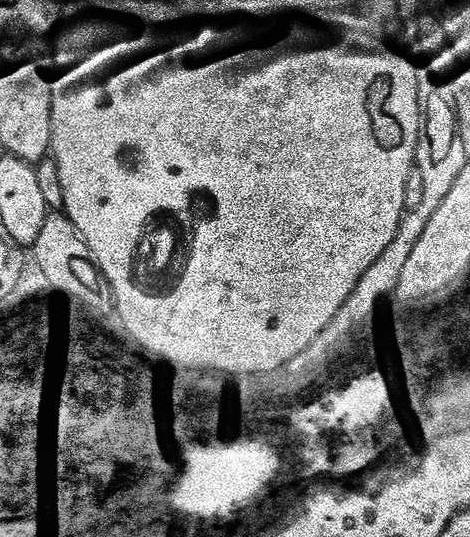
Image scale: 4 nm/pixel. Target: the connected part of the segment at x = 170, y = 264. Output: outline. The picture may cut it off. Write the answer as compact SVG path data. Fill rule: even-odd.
M192 204L179 210L155 210L155 214L141 215L139 238L135 238L135 250L131 250L131 286L135 286L138 294L149 300L165 300L183 286L183 278L187 278L187 266L191 266L191 253L195 251L195 234L203 226L203 222L211 222L215 218L215 206L210 204Z

